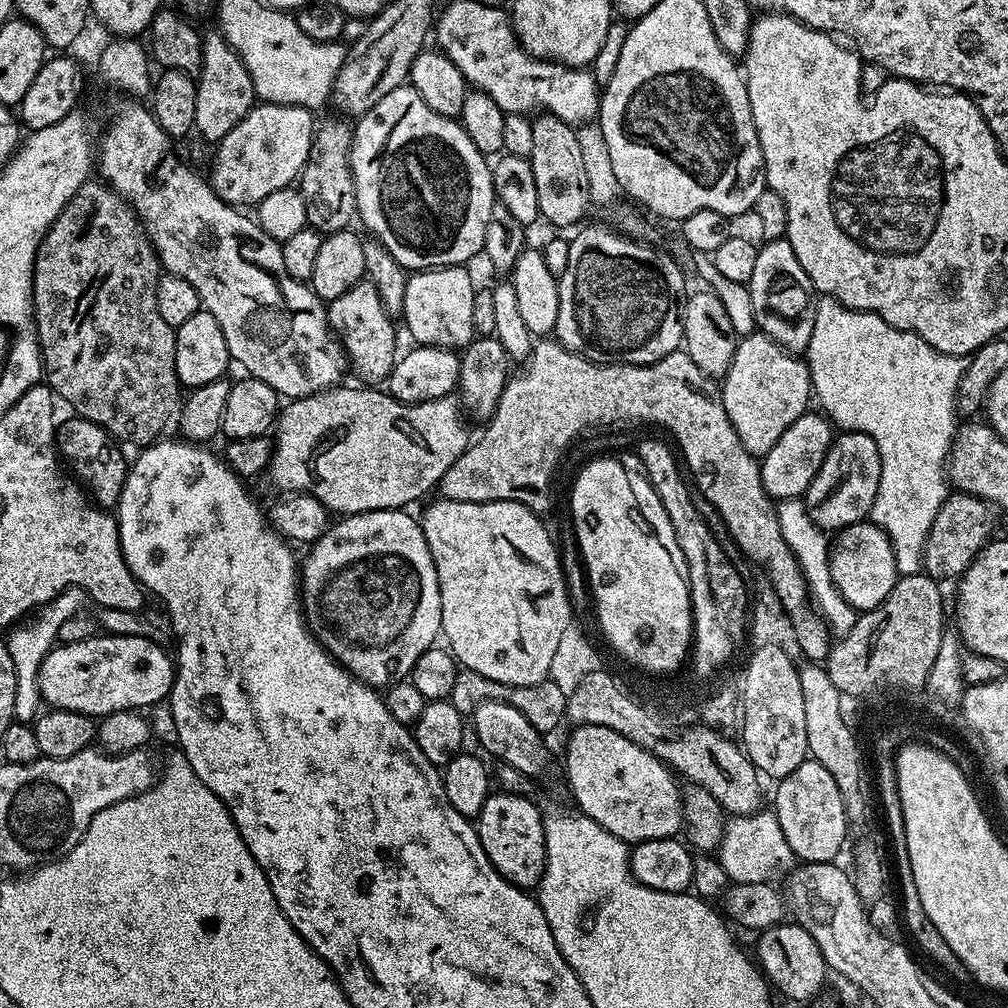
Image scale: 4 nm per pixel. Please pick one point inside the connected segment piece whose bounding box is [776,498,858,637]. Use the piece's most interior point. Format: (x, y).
(807, 541)

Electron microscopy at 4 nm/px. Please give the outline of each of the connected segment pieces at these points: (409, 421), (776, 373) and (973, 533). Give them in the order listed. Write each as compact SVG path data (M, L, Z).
M337 386L328 388L324 392L318 394L310 394L304 396L300 400L288 400L283 405L282 411L279 413L278 419L274 425L274 447L272 450L272 461L266 469L267 475L272 475L272 480L281 488L284 494L310 494L314 498L318 498L318 502L322 502L328 507L329 513L343 514L344 516L356 516L359 512L377 512L383 508L395 508L397 510L407 509L408 504L412 504L415 500L420 500L428 491L435 489L440 483L440 479L446 474L446 470L450 470L450 466L454 466L454 462L458 462L458 458L470 443L470 435L468 436L468 428L464 425L466 421L465 413L462 411L462 405L455 395L443 396L437 400L430 402L422 402L421 404L404 404L401 400L396 400L388 395L387 391L378 389L376 386L360 386L364 388L344 388L345 386Z
M757 330L743 337L734 350L734 358L728 367L727 376L723 377L724 389L718 392L718 399L723 404L738 438L742 438L742 446L754 457L763 458L770 446L782 438L782 430L790 426L803 412L809 411L808 399L813 399L812 376L808 365L799 355L786 351L781 344L776 344L769 336Z
M966 492L949 493L935 515L924 547L923 571L931 578L945 582L962 576L972 560L991 541L994 530L993 509L987 501Z

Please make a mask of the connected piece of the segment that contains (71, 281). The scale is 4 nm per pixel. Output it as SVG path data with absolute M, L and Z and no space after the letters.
M96 178L89 179L76 191L74 198L70 198L70 202L60 211L56 221L48 227L48 233L44 235L44 241L40 243L40 248L36 252L36 265L32 275L36 338L42 349L43 375L48 387L76 411L73 413L79 419L94 422L117 441L125 440L128 444L140 444L139 446L147 446L161 439L165 435L164 427L171 420L173 423L182 403L182 385L174 366L176 329L162 319L162 314L158 314L158 282L161 275L160 260L156 257L152 240L144 232L144 225L136 219L136 209L129 206L113 188Z

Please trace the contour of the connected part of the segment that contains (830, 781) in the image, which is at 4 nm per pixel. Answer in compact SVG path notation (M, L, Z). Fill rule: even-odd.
M814 759L802 761L798 770L783 777L776 788L776 805L774 811L778 818L778 823L782 826L782 831L786 834L786 841L795 854L797 861L805 865L826 864L837 859L836 855L844 848L844 839L848 836L850 825L843 809L842 797L838 792L838 785L834 782L833 775L826 767L822 766Z

